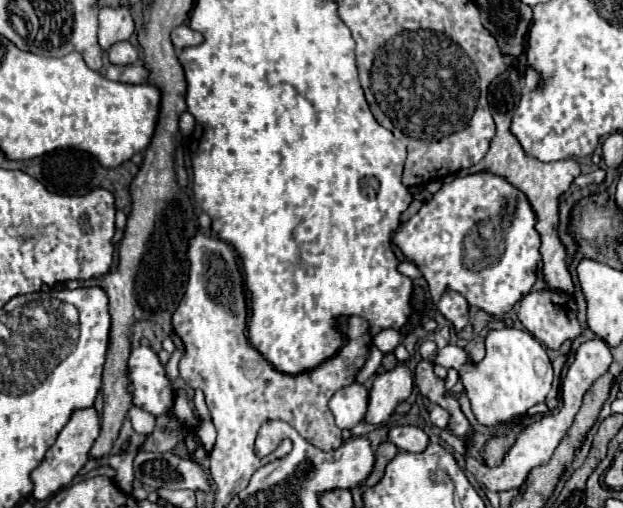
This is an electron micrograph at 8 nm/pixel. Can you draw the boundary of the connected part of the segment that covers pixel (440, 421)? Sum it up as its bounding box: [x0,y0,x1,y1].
[431,406,449,428]

